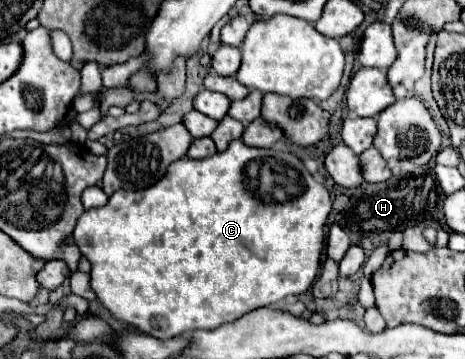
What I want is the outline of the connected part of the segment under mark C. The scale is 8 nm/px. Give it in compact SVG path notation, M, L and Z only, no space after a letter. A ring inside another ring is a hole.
M232 140L224 152L216 152L210 158L204 158L204 160L180 158L178 162L172 162L172 166L168 166L168 172L146 190L114 192L104 206L86 210L78 218L78 224L72 232L72 236L74 236L74 242L80 248L80 252L92 264L90 288L94 290L98 300L108 308L108 312L116 320L120 320L148 336L164 340L164 338L174 338L174 336L180 336L180 334L192 332L192 330L214 330L222 324L242 318L250 310L256 310L256 308L268 306L268 304L276 304L278 300L282 300L288 294L306 292L312 286L312 282L320 270L320 256L324 249L324 224L326 224L330 210L332 210L332 198L330 198L326 186L316 182L314 176L304 168L304 164L294 154L264 150L264 148L250 148L250 146L244 146L242 140Z

